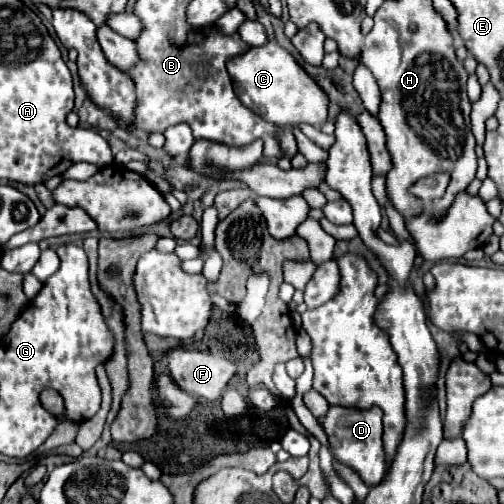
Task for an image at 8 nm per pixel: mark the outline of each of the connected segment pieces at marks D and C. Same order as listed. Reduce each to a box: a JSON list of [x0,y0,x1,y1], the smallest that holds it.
[[320,406,386,486],[228,40,328,126]]

